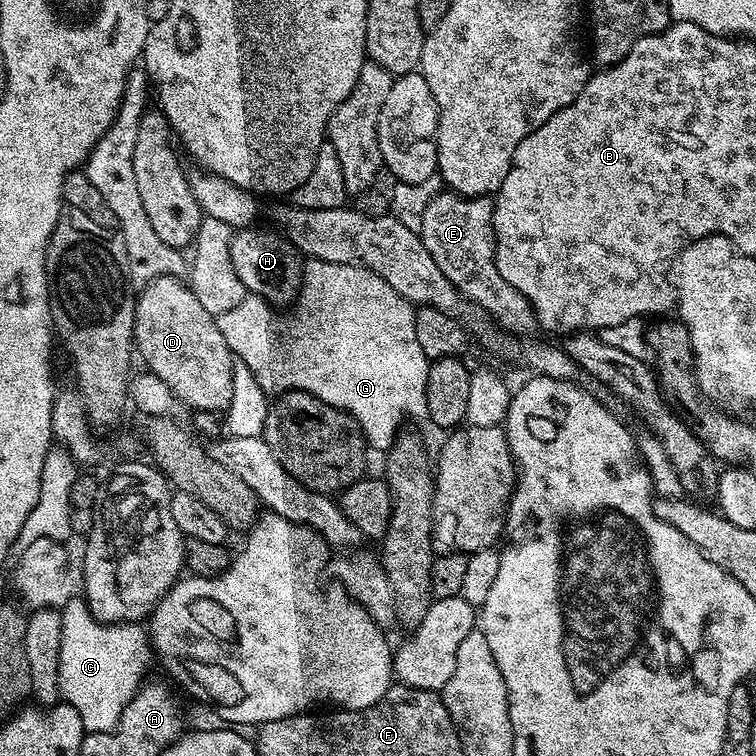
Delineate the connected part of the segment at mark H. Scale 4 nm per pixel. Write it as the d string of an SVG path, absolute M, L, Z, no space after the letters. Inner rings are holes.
M249 226L241 228L233 235L230 246L230 258L238 278L242 278L249 293L259 294L273 306L291 305L295 301L300 282L304 278L305 261L293 244L284 237L284 233L275 227L260 228Z

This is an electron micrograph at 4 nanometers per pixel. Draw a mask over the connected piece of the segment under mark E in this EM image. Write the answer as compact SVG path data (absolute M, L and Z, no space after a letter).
M451 190L437 191L432 197L430 206L426 206L426 214L422 214L422 226L418 233L420 240L430 250L430 258L438 262L442 274L450 278L453 286L460 291L465 301L473 300L482 311L488 312L492 320L497 320L499 327L505 333L513 337L524 338L537 331L536 311L532 304L502 274L498 272L496 265L496 232L492 229L492 205L493 201L486 196L460 196Z

